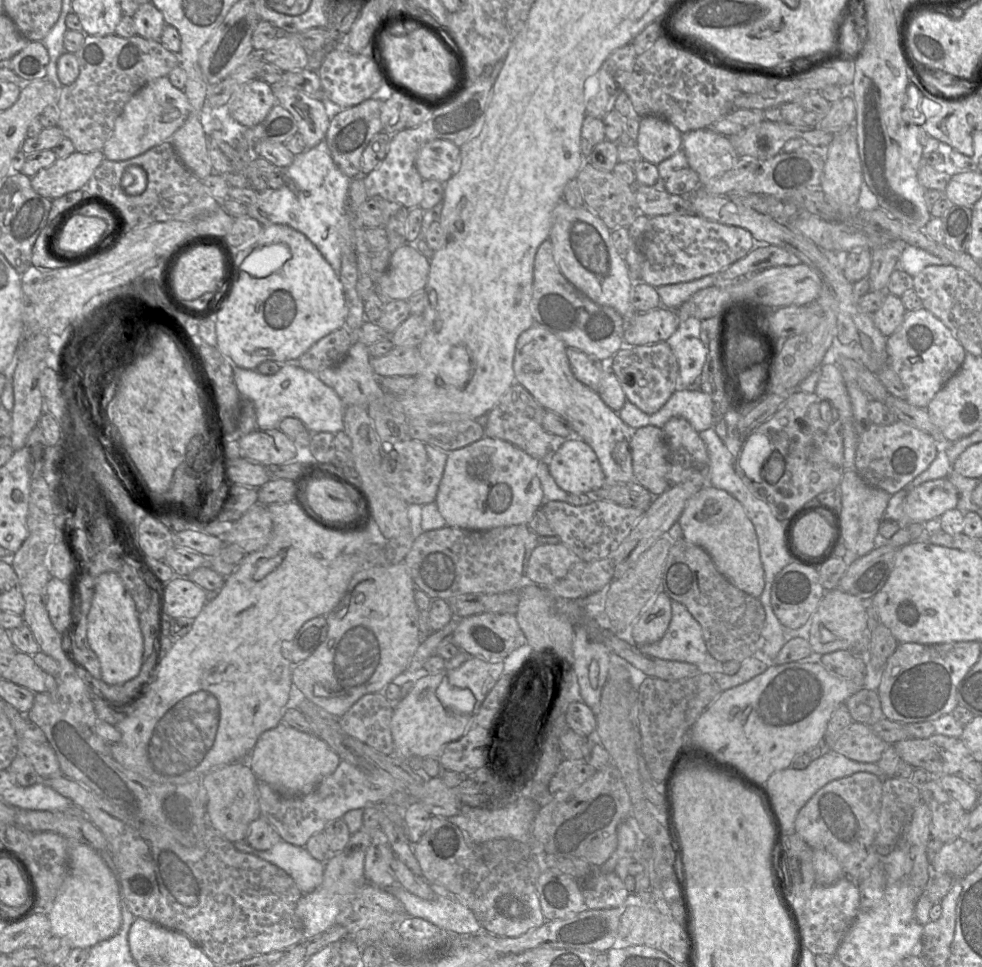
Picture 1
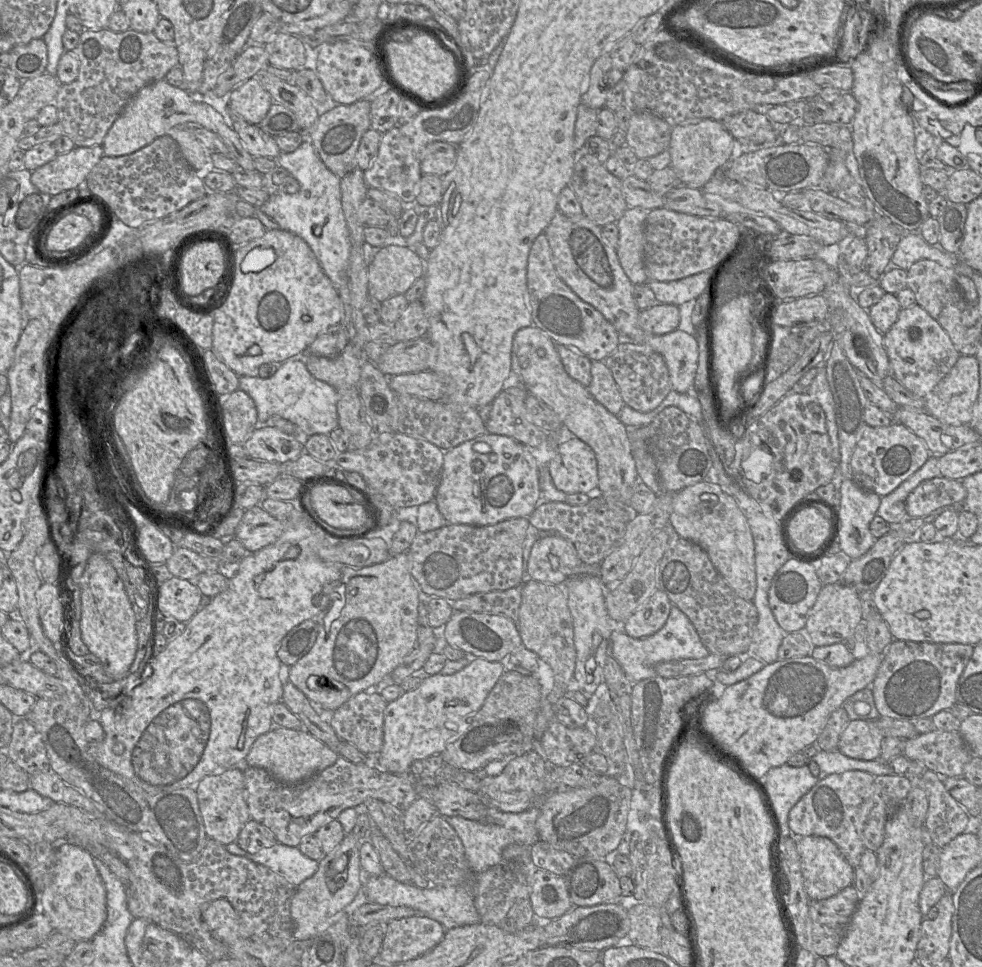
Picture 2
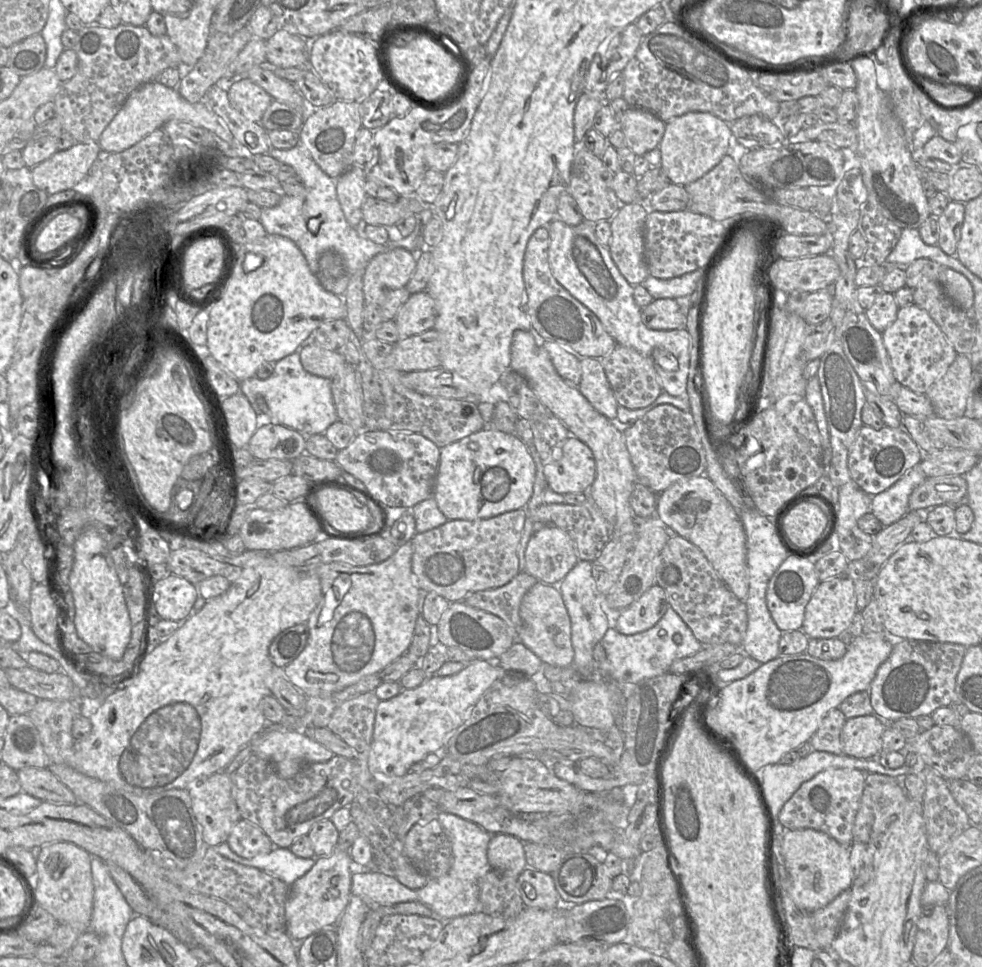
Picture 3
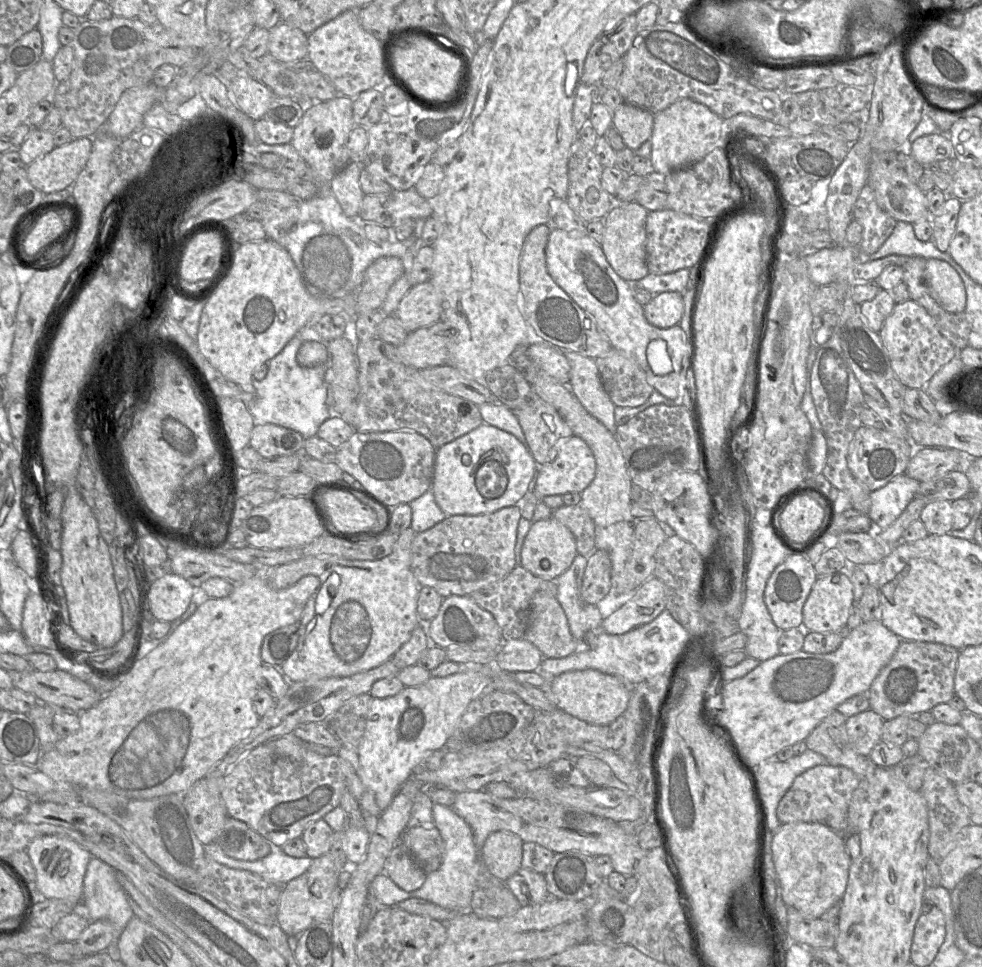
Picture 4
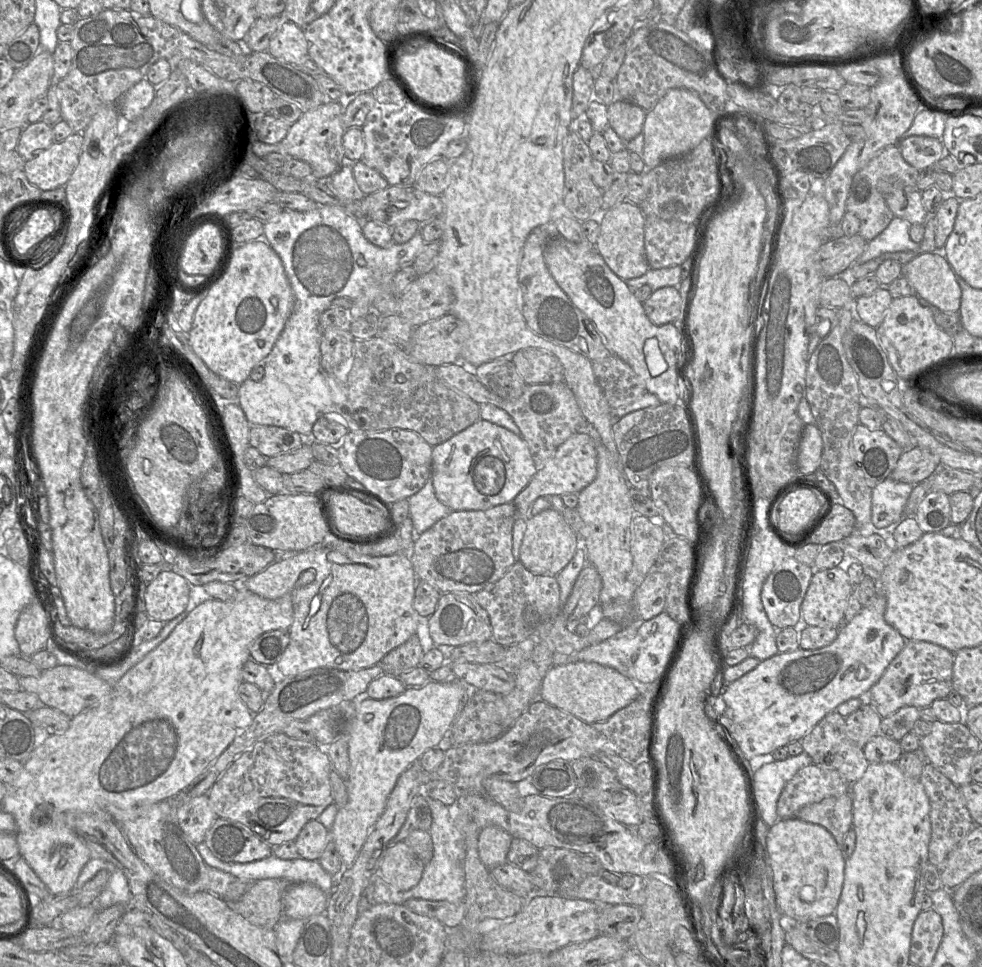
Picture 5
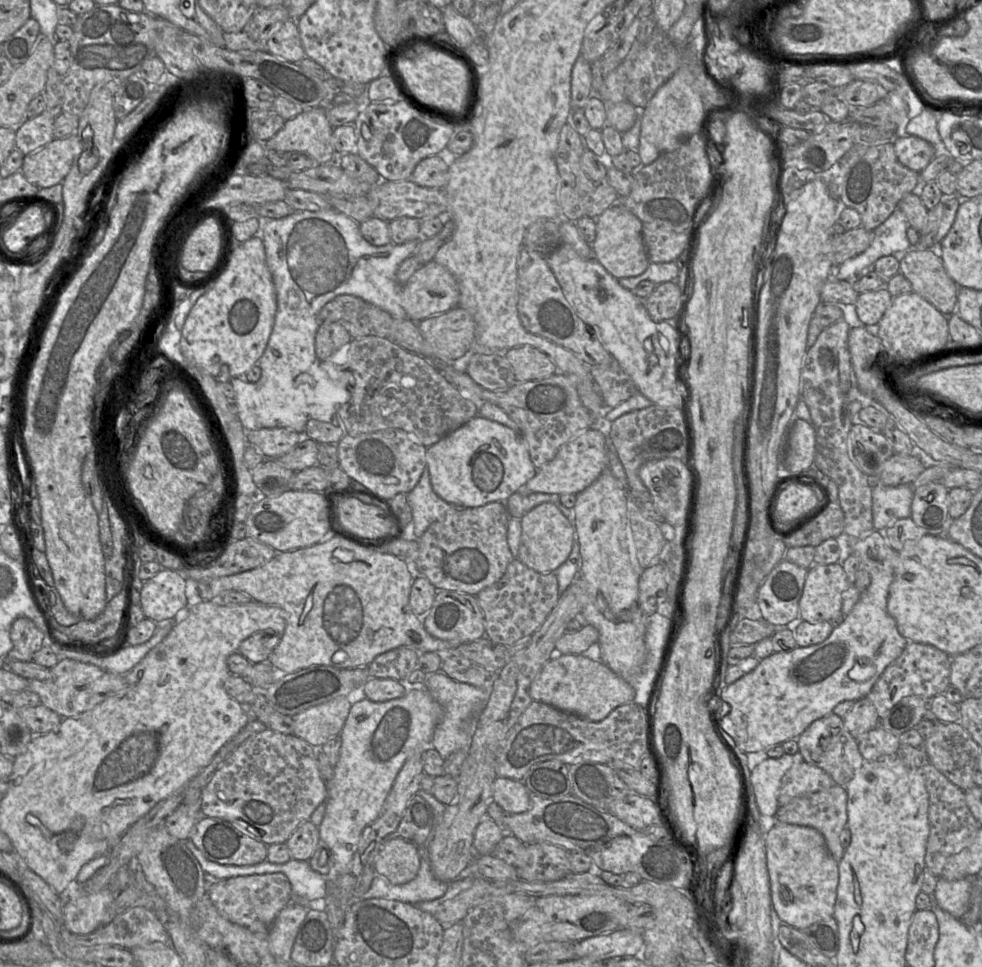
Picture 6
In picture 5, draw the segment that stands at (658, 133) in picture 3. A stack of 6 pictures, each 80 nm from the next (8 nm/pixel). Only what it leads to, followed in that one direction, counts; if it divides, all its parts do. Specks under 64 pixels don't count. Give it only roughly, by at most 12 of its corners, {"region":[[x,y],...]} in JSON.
{"region":[[622,99],[608,105],[608,126],[626,143],[642,133],[647,112]]}

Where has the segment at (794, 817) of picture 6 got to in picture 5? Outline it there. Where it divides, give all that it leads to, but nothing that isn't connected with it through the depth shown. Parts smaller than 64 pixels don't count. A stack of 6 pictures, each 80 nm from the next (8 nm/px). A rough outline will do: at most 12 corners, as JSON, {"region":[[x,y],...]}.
{"region":[[845,793],[801,808],[794,816],[826,828],[841,848],[852,829]]}

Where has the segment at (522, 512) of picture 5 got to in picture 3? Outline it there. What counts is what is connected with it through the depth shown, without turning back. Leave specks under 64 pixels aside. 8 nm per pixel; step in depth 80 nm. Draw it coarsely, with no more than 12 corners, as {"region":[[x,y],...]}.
{"region":[[569,436],[543,465],[558,494],[587,493],[596,475],[594,455]]}

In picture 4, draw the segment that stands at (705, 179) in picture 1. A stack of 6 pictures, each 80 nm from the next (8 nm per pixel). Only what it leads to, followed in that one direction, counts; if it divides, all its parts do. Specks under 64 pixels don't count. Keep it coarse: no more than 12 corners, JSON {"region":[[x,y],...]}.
{"region":[[692,99],[653,114],[650,161],[666,175],[717,147],[723,119]]}

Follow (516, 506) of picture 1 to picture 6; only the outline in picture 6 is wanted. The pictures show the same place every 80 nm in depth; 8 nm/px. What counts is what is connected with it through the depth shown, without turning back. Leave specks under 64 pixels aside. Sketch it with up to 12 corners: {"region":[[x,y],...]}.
{"region":[[479,414],[427,447],[433,491],[505,503],[537,471],[520,432]]}

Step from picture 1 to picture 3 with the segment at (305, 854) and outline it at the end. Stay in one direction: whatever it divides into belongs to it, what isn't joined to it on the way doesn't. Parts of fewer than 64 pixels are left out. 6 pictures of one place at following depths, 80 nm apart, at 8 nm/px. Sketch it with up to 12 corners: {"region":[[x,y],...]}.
{"region":[[224,842],[220,855],[279,878],[289,886],[305,875],[316,858],[301,858],[289,848],[243,858]]}

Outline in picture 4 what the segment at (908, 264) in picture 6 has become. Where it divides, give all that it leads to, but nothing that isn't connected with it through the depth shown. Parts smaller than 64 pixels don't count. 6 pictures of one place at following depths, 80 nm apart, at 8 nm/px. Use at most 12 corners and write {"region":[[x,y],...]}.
{"region":[[927,259],[924,282],[947,312],[966,308],[966,289],[946,261]]}

